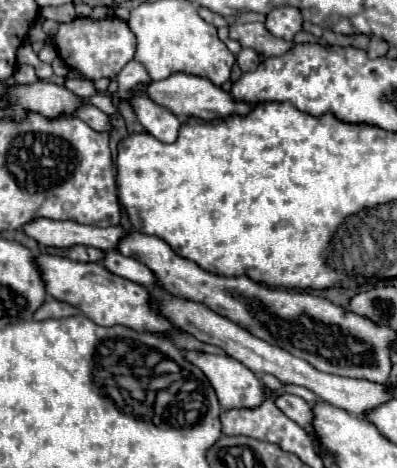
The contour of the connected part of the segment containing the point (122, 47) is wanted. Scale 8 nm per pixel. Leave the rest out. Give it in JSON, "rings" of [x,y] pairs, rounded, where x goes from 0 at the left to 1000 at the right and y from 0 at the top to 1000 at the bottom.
{"rings":[[[191,38],[176,51],[151,51],[141,73],[141,107],[166,141],[202,150],[227,171],[252,167],[292,167],[297,154],[338,124],[343,111],[343,81],[327,68],[322,51],[302,38],[262,38],[262,43],[227,43],[227,38]]]}

